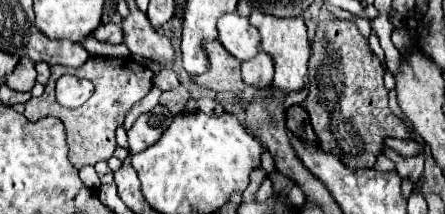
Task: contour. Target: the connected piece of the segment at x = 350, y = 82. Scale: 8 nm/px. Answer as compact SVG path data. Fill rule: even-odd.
M326 20L316 26L308 66L308 96L302 106L310 114L320 148L338 156L350 170L372 168L388 136L424 142L388 108L388 90L382 78L382 62L376 58L368 46L368 38L360 34L354 20Z

